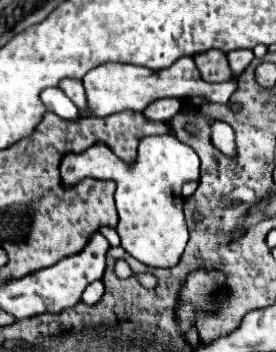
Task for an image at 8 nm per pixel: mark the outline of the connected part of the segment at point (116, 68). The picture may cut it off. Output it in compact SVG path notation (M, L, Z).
M181 57L179 61L175 61L175 65L167 69L157 69L157 71L139 67L139 65L127 65L127 63L103 63L91 69L83 77L83 85L89 99L89 113L81 113L81 117L85 115L107 117L125 109L143 111L151 101L161 97L177 97L177 99L203 97L211 103L225 103L235 91L235 79L225 83L209 83L201 79L201 73L195 67L195 61L191 57Z

